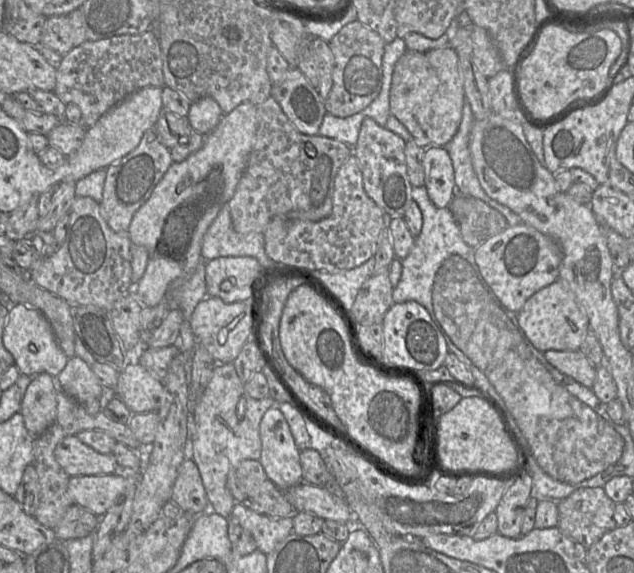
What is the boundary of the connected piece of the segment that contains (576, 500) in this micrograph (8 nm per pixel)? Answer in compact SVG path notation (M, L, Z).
M583 487L575 490L558 504L558 524L561 532L586 548L595 544L605 533L615 529L614 512L617 503L610 499L603 487Z

